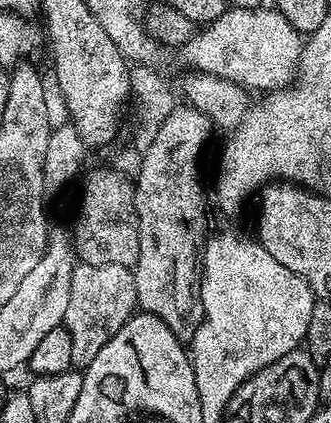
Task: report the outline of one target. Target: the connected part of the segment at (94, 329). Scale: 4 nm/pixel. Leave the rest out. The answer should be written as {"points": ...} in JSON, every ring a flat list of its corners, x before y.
{"points":[[80,263,72,274,70,281,70,301,67,302,66,313,63,319,63,327,70,333,70,343,72,345,72,365,73,368,83,369,88,367,94,357,98,357,102,347,118,333,120,329,127,325,128,319,137,310,136,301,136,277,131,267,122,265,90,265]]}

